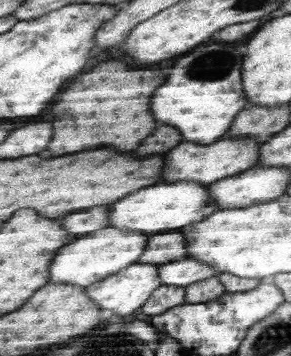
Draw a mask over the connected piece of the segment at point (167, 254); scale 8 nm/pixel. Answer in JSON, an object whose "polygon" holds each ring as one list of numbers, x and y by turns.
{"polygon":[[171,231,148,235,147,248,143,251,141,264,167,264,187,257,185,240,180,231]]}

